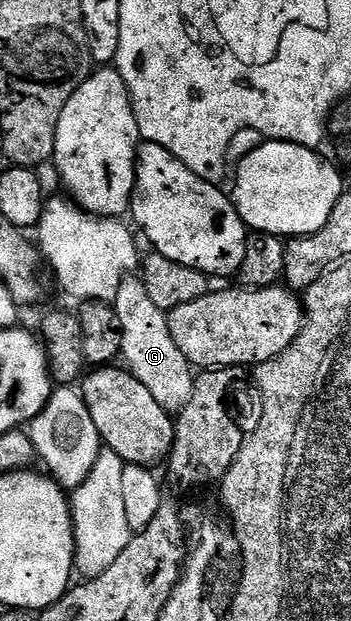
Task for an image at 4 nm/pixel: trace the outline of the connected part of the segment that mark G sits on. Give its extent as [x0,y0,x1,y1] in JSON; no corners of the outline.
[113,277,196,413]

